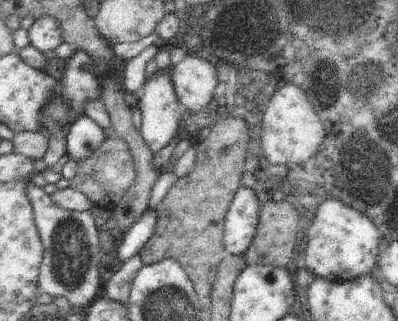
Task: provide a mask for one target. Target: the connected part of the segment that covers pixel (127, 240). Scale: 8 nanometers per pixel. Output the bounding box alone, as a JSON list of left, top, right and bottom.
[117,205,157,263]

